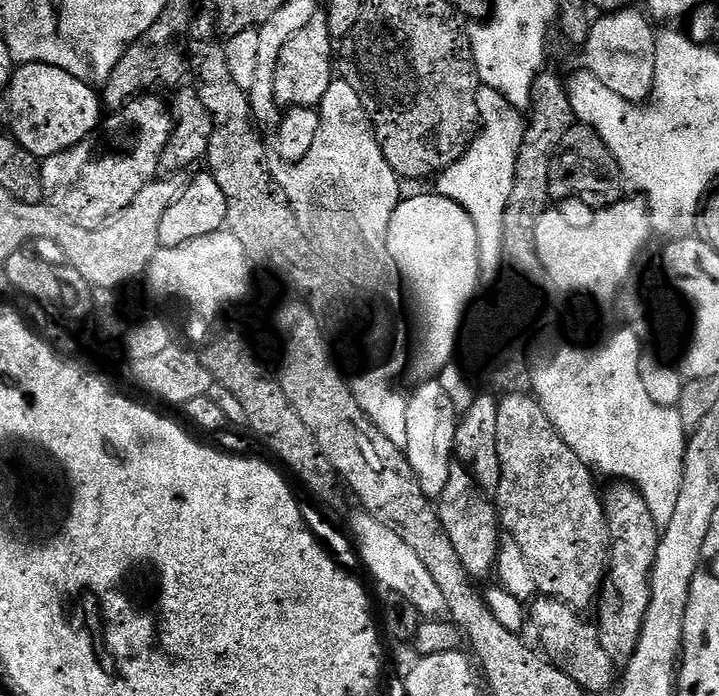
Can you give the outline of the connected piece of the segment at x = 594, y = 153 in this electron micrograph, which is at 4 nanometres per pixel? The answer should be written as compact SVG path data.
M573 123L572 128L566 130L566 138L562 138L552 159L549 197L556 202L566 198L582 198L586 206L599 210L616 204L625 192L620 167L614 154L610 154L606 142L602 142L600 135L590 125Z

